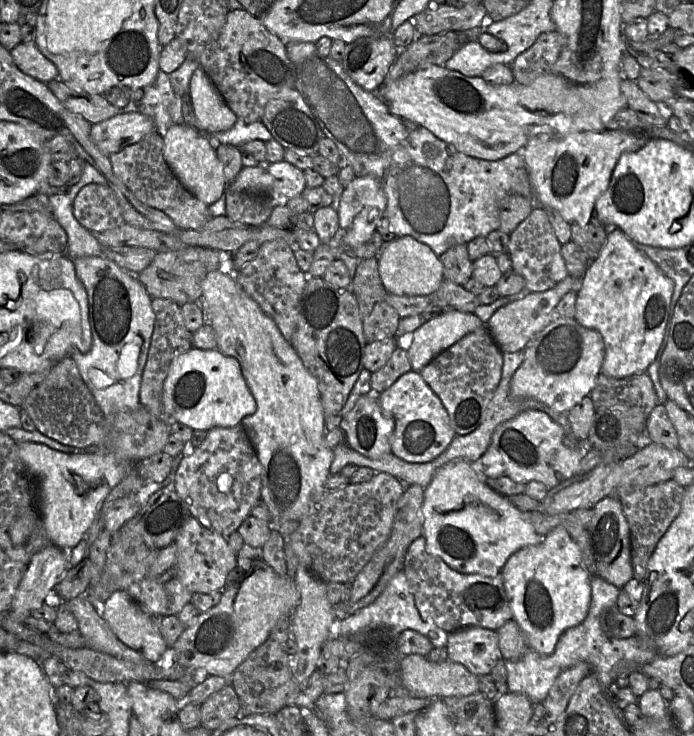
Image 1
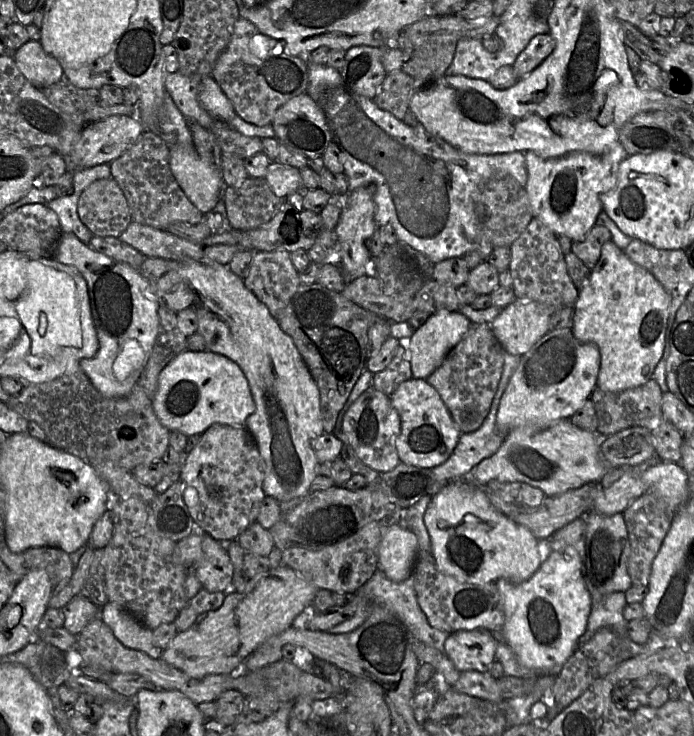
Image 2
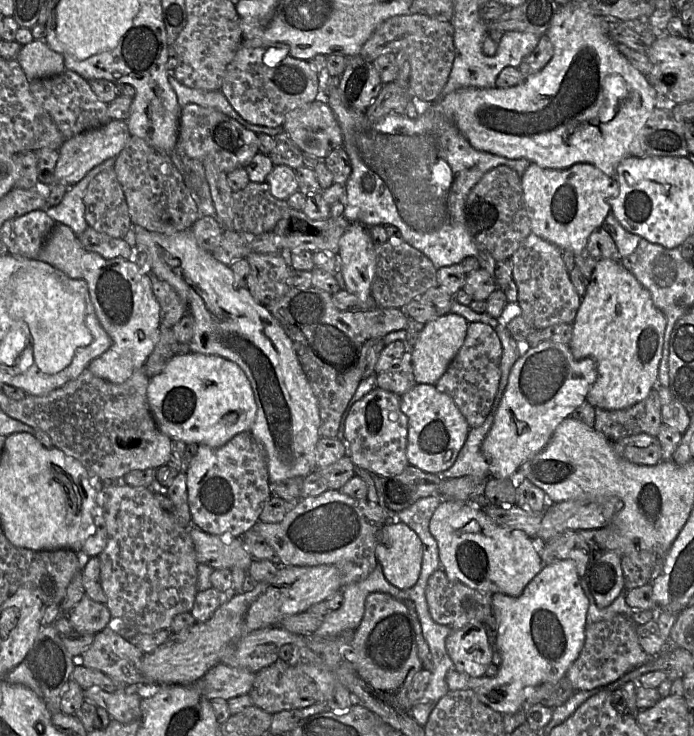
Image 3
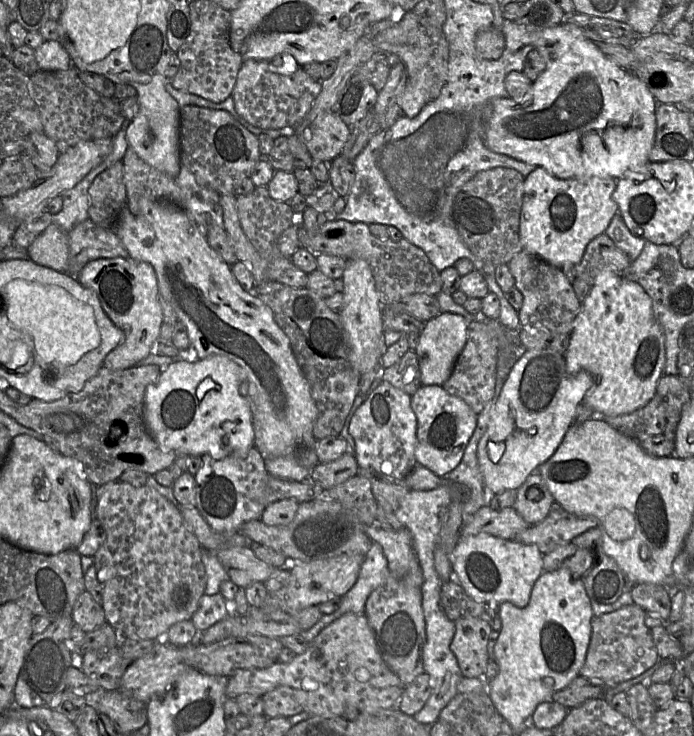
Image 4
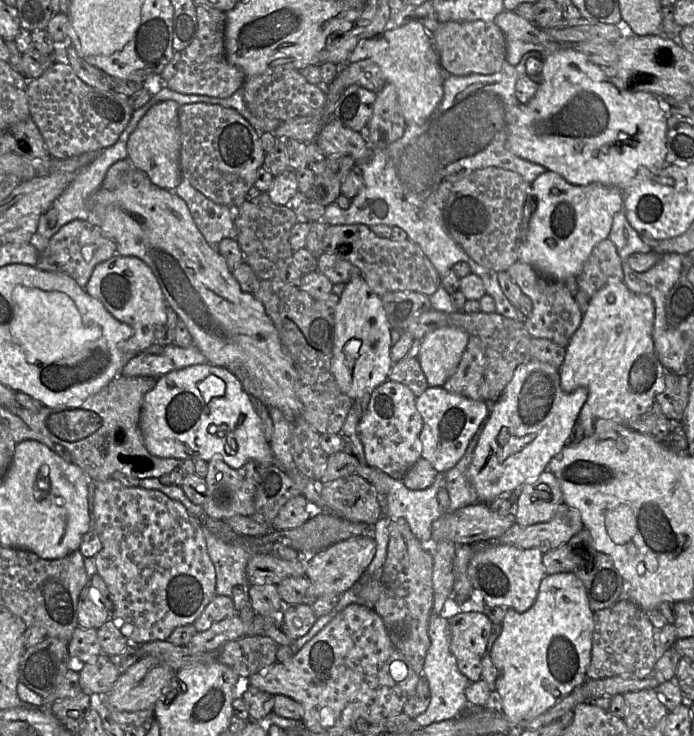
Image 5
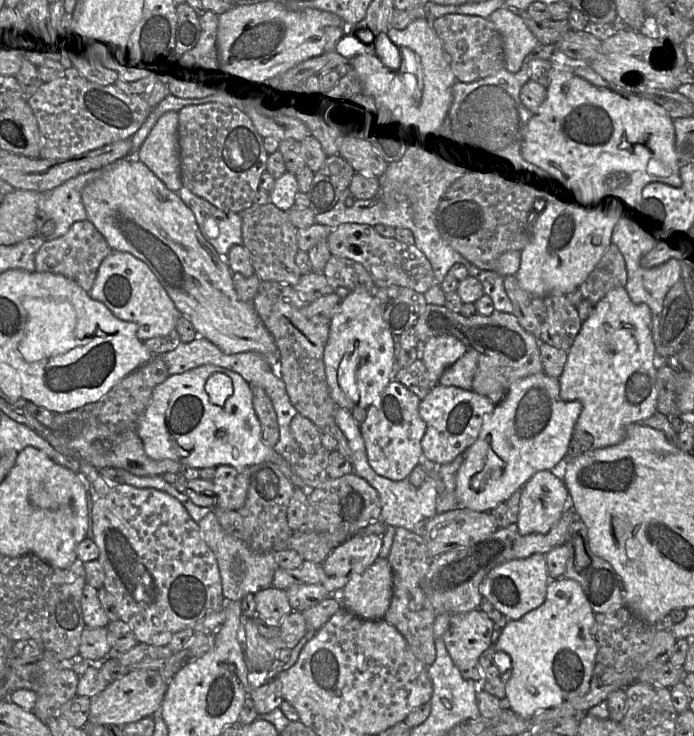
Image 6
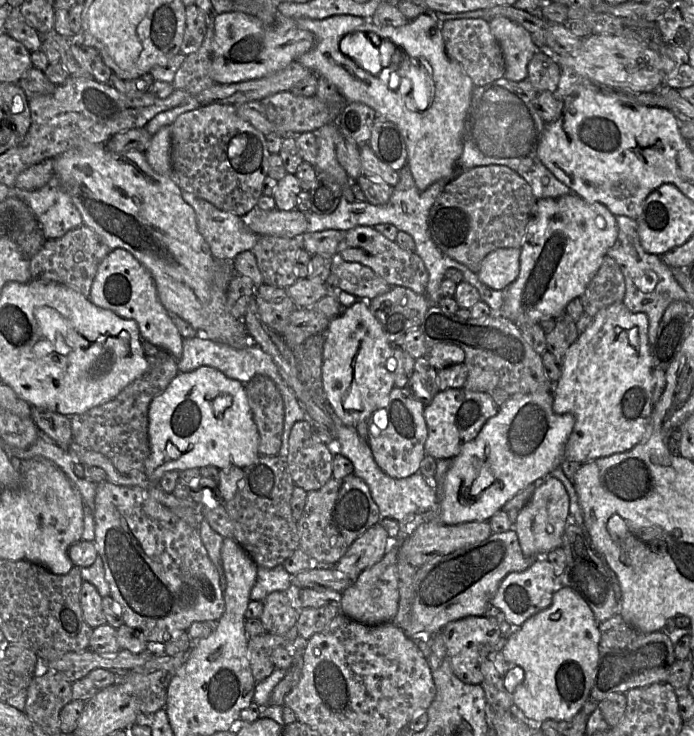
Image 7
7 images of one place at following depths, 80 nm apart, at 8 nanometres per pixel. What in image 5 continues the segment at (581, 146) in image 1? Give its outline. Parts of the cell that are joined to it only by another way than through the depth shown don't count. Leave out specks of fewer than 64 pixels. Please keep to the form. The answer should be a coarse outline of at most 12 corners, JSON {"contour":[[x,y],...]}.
{"contour":[[546,170],[529,184],[519,260],[577,276],[623,192]]}

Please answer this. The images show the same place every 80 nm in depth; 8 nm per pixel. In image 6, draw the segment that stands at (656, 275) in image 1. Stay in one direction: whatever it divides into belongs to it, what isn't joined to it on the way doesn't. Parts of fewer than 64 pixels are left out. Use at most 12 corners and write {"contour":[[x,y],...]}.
{"contour":[[625,289],[592,308],[558,378],[579,401],[568,456],[656,412],[652,315]]}

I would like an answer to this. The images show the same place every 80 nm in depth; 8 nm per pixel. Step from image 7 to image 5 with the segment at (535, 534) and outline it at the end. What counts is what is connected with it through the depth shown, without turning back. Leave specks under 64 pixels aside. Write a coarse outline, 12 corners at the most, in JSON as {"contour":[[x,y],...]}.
{"contour":[[545,470],[519,489],[515,520],[531,526],[553,518],[563,502]]}

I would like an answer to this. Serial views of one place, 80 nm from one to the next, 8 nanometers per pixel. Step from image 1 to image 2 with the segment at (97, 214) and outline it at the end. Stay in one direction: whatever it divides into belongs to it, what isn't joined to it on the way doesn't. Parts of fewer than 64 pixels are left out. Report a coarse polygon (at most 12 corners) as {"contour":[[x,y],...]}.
{"contour":[[112,177],[80,195],[78,215],[100,237],[133,221]]}

